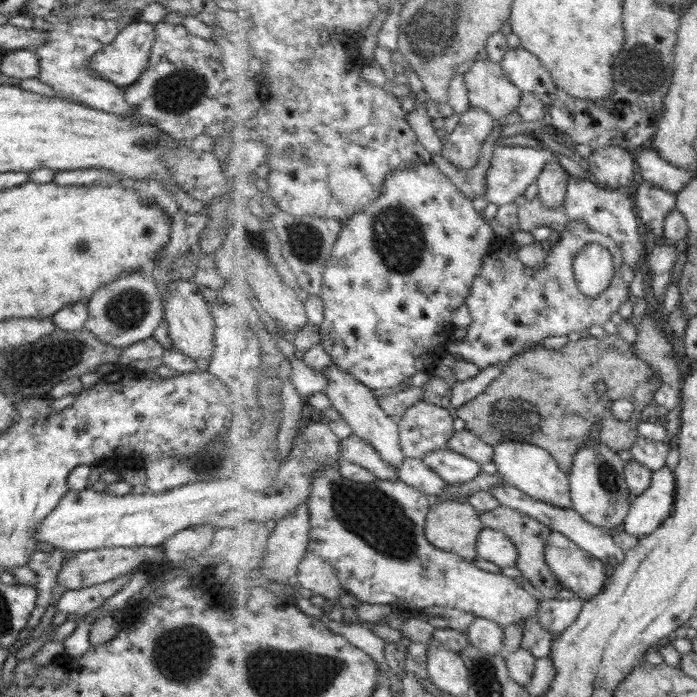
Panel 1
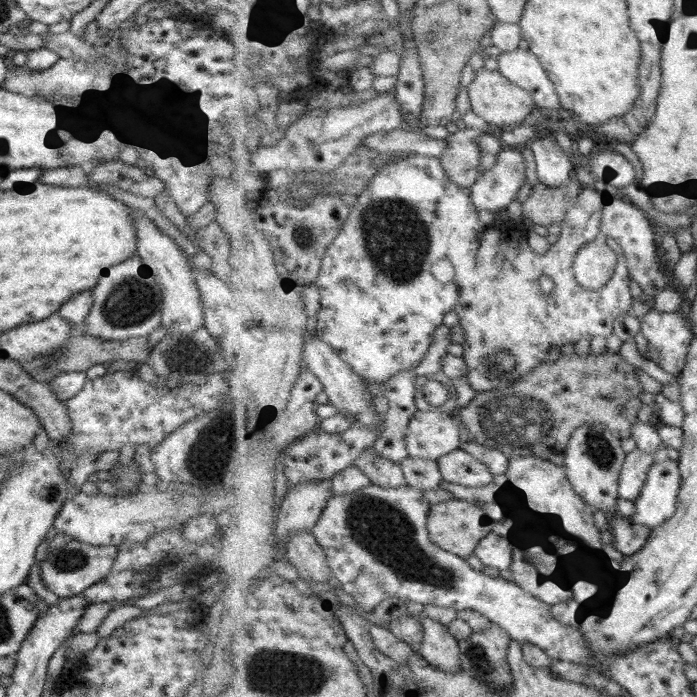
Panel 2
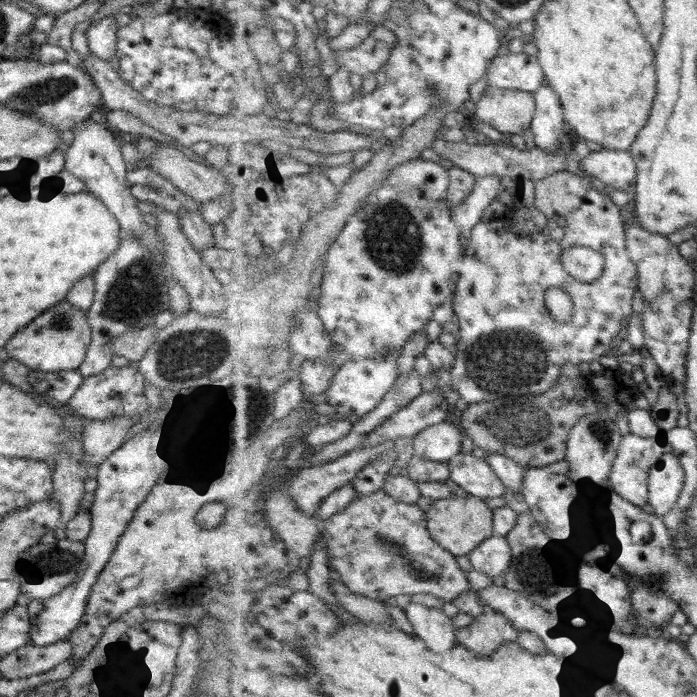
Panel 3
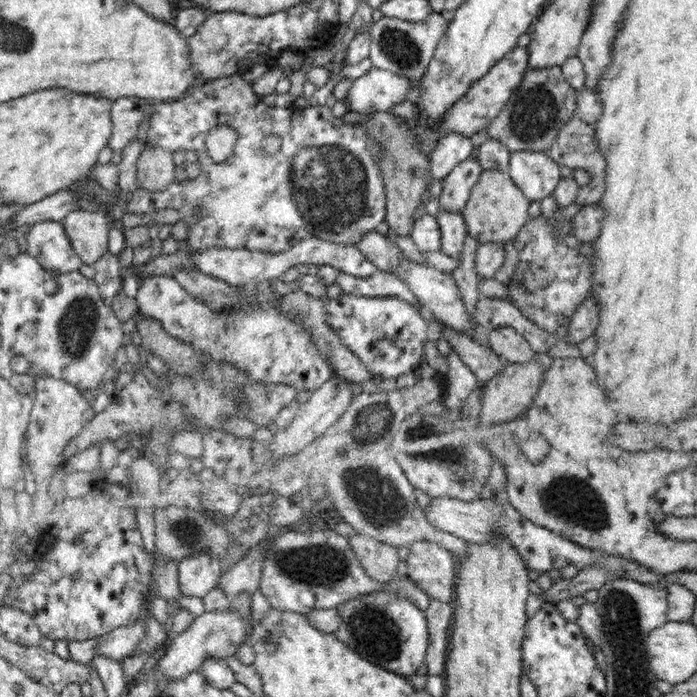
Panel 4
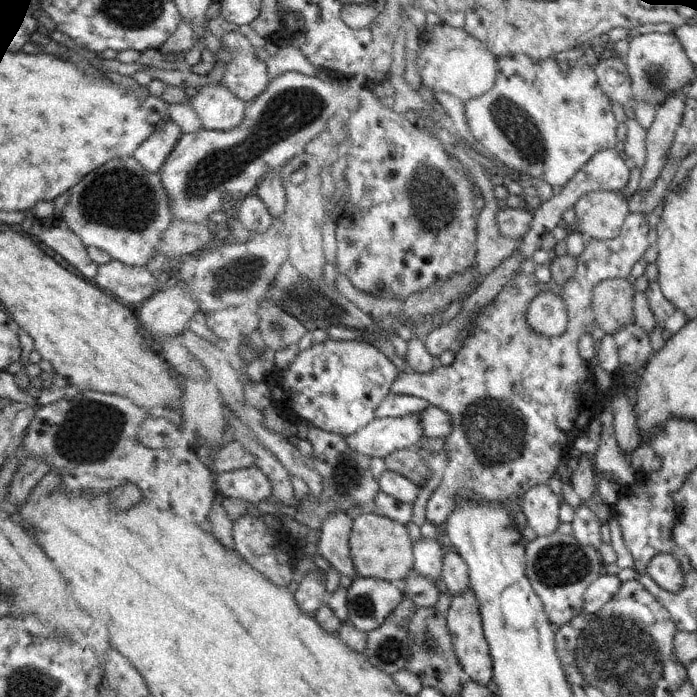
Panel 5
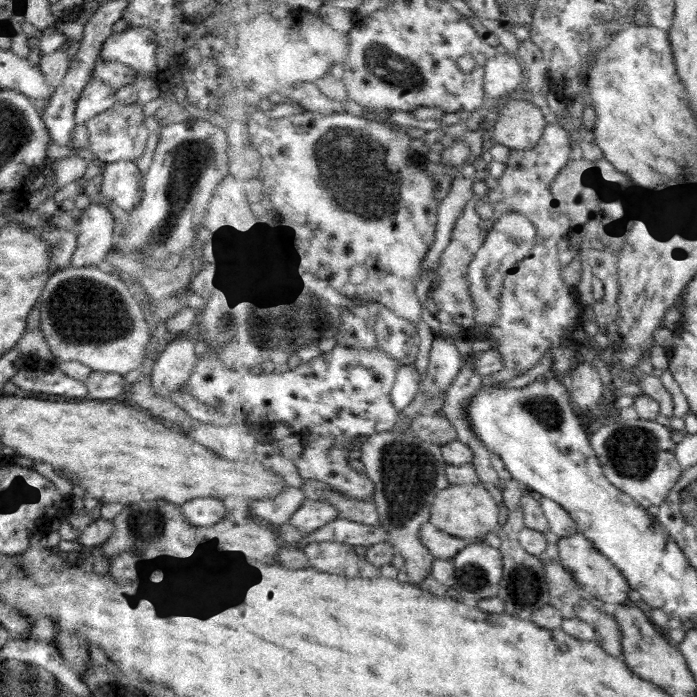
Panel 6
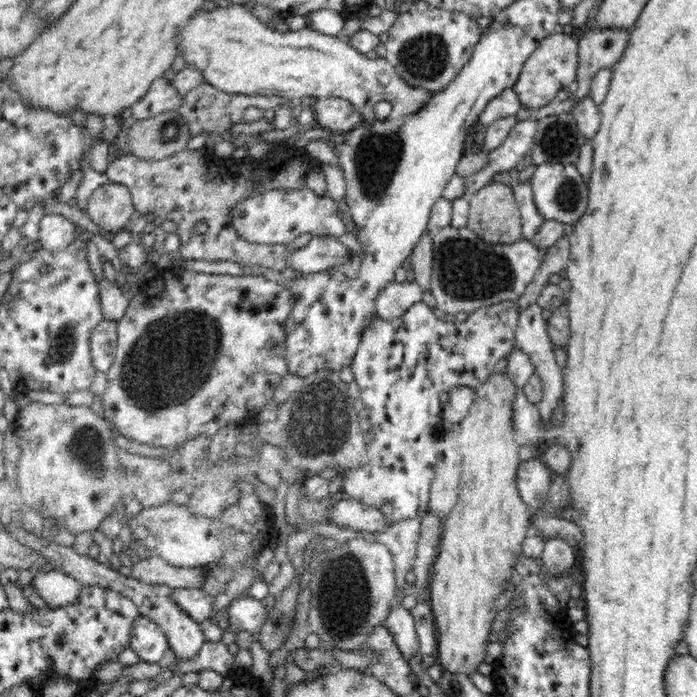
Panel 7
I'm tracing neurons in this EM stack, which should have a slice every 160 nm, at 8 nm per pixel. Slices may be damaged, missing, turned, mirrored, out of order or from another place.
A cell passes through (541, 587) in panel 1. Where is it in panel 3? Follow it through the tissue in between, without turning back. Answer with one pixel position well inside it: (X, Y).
(543, 569)

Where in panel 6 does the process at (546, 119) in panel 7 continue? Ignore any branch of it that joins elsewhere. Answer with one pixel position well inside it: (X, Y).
(525, 588)

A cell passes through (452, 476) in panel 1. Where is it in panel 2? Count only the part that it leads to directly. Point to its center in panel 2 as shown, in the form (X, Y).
(460, 467)

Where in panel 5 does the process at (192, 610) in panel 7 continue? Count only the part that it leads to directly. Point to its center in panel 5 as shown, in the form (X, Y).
(218, 109)

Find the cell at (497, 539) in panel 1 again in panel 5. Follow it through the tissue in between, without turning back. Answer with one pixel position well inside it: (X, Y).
(371, 602)

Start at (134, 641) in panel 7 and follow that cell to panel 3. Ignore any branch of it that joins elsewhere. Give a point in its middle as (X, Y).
(101, 38)

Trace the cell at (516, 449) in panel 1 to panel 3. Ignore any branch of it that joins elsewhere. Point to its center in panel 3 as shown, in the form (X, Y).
(557, 503)

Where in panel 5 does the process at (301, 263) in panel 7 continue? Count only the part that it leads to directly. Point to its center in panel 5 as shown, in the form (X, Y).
(383, 437)

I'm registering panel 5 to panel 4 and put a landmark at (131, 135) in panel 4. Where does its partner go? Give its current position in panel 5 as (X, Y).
(650, 302)

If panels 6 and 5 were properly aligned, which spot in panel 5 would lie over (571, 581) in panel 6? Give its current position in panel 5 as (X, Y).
(448, 655)

